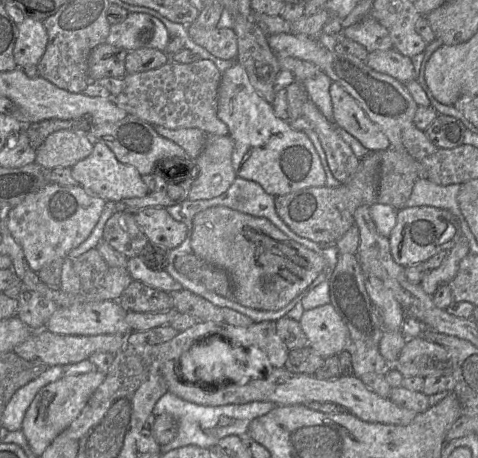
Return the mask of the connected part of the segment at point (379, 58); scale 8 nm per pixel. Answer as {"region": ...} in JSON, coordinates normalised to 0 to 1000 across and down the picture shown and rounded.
{"region":[[[824,105],[770,116],[766,138],[776,151],[816,164],[843,183],[868,172],[858,124],[841,120]]]}

